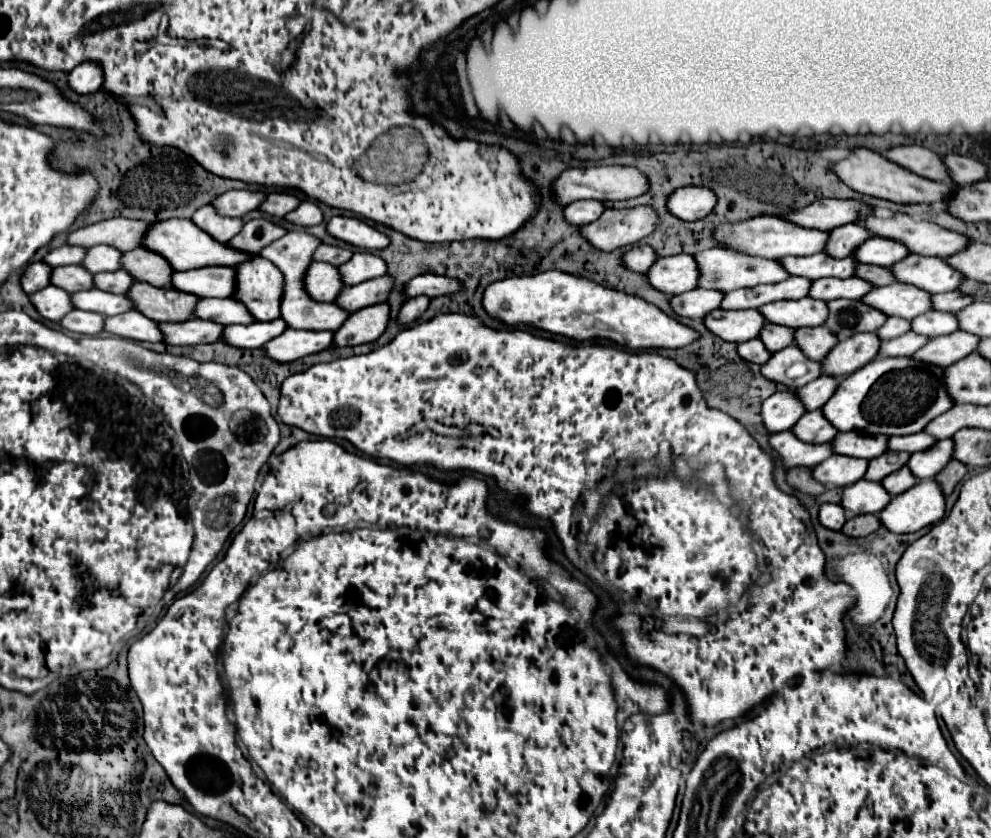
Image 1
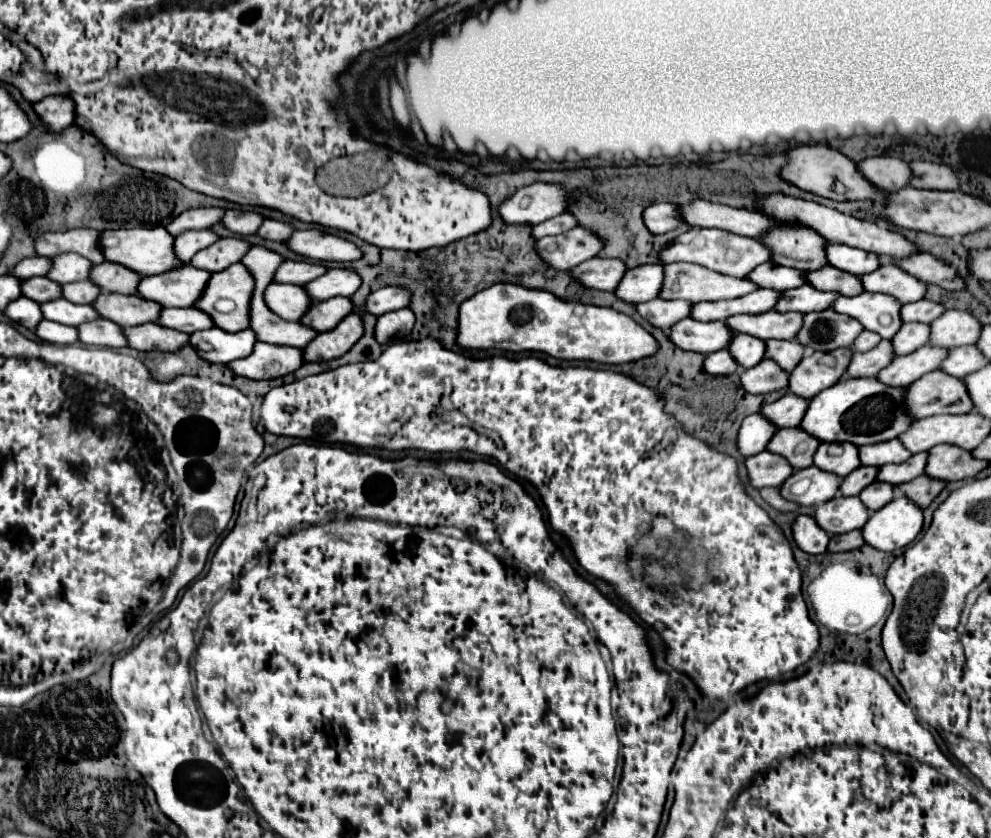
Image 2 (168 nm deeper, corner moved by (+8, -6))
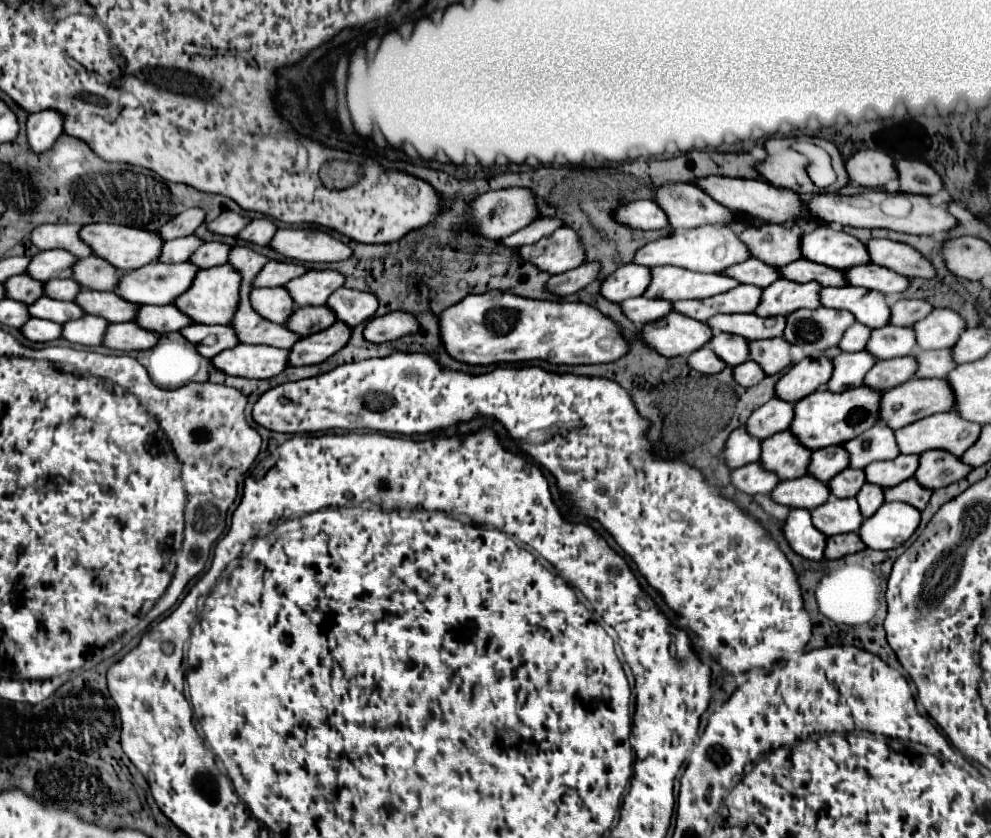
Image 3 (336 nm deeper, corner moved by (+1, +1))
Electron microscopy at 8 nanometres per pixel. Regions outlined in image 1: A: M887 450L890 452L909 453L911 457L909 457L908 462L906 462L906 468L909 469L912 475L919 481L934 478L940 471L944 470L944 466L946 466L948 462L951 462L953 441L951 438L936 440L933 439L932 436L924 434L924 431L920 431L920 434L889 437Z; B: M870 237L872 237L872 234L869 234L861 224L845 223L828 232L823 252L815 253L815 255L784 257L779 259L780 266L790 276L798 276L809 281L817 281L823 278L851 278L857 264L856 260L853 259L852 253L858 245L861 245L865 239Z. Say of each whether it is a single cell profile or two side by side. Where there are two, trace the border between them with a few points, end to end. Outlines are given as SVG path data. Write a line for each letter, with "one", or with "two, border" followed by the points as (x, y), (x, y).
A: two, border (936, 440), (929, 447), (914, 452), (911, 455)
B: two, border (822, 253), (833, 258), (851, 256)

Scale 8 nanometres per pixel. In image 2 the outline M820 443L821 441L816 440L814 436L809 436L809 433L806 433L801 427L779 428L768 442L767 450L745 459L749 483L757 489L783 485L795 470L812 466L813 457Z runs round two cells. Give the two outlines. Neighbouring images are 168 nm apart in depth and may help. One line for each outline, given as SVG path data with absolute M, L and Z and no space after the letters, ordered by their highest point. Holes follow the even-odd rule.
M801 427L779 428L767 445L767 452L785 457L794 470L812 466L821 441L809 436Z
M767 450L751 455L745 460L749 483L757 489L781 486L795 471L785 457Z

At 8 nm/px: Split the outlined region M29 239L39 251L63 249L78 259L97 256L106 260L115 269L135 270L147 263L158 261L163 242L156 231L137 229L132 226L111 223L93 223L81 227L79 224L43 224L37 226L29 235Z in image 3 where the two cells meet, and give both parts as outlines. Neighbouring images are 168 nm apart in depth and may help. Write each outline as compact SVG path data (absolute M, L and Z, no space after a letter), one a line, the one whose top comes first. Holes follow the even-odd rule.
M43 224L37 226L29 239L39 251L63 249L78 259L93 255L93 250L79 238L79 224Z
M93 223L79 229L79 238L93 250L93 255L106 260L115 269L124 271L135 270L147 263L158 261L163 242L156 231L137 229L132 226L111 223Z

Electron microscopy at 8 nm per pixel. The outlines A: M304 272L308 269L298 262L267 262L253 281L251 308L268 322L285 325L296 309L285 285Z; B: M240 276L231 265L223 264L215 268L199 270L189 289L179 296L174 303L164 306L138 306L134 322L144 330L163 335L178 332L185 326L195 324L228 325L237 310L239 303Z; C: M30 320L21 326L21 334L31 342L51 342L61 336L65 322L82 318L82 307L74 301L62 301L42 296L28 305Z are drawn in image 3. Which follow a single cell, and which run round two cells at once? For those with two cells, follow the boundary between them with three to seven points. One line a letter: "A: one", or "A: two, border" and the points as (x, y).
A: two, border (284, 287), (255, 287), (253, 289)
B: two, border (173, 304), (184, 313), (193, 322)
C: two, border (30, 318), (50, 319), (62, 324)

